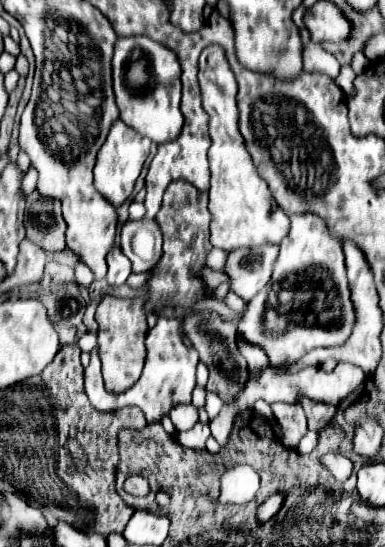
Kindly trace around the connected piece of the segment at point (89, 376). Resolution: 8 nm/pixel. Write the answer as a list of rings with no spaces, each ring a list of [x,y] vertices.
[[[160,316],[158,324],[150,330],[150,338],[146,338],[146,364],[140,380],[124,390],[124,392],[110,392],[104,386],[102,378],[101,361],[98,353],[98,346],[90,352],[90,363],[84,371],[85,392],[96,410],[120,410],[124,406],[138,406],[148,422],[160,420],[162,412],[168,412],[172,404],[184,404],[190,402],[190,394],[196,386],[196,369],[200,362],[198,352],[190,348],[182,338],[182,324],[174,318]]]

